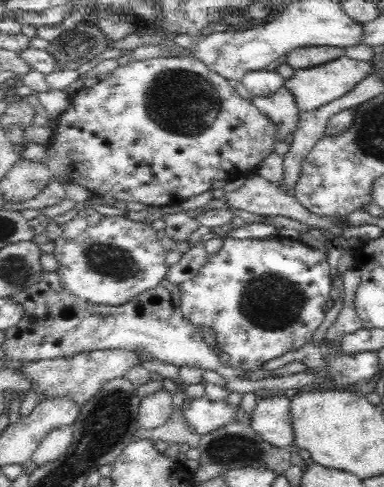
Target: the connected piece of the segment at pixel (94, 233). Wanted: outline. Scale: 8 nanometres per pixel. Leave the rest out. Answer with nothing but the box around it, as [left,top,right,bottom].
[51,207,166,306]

